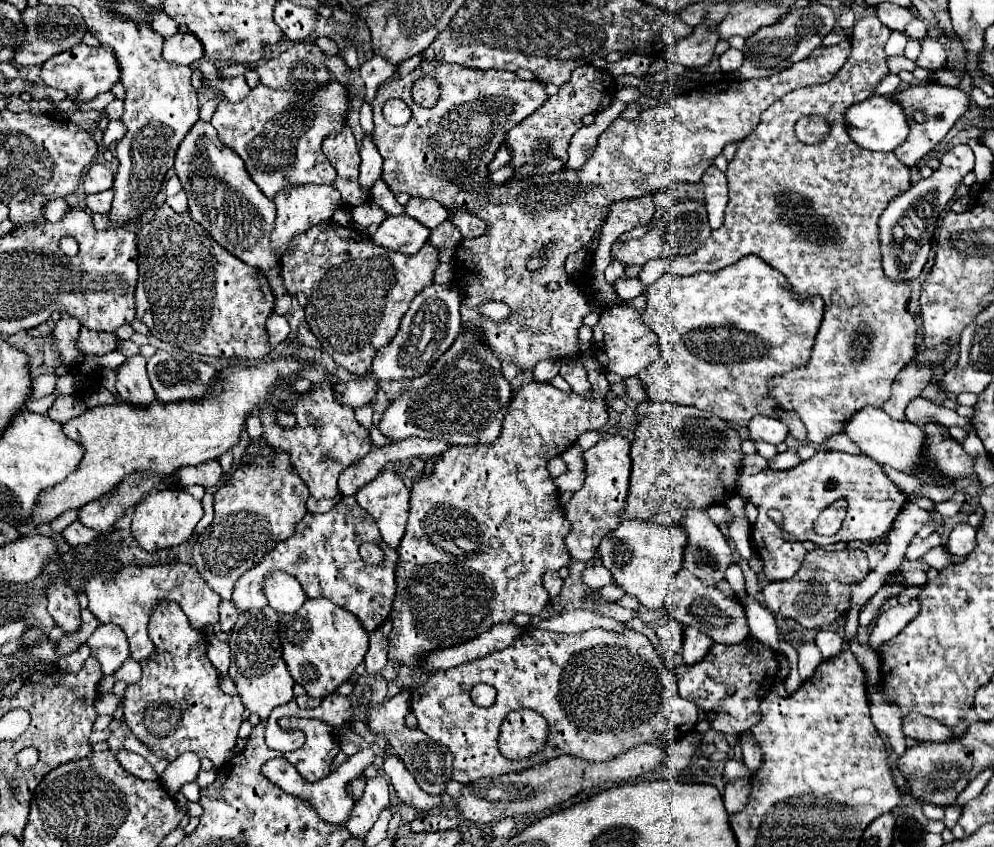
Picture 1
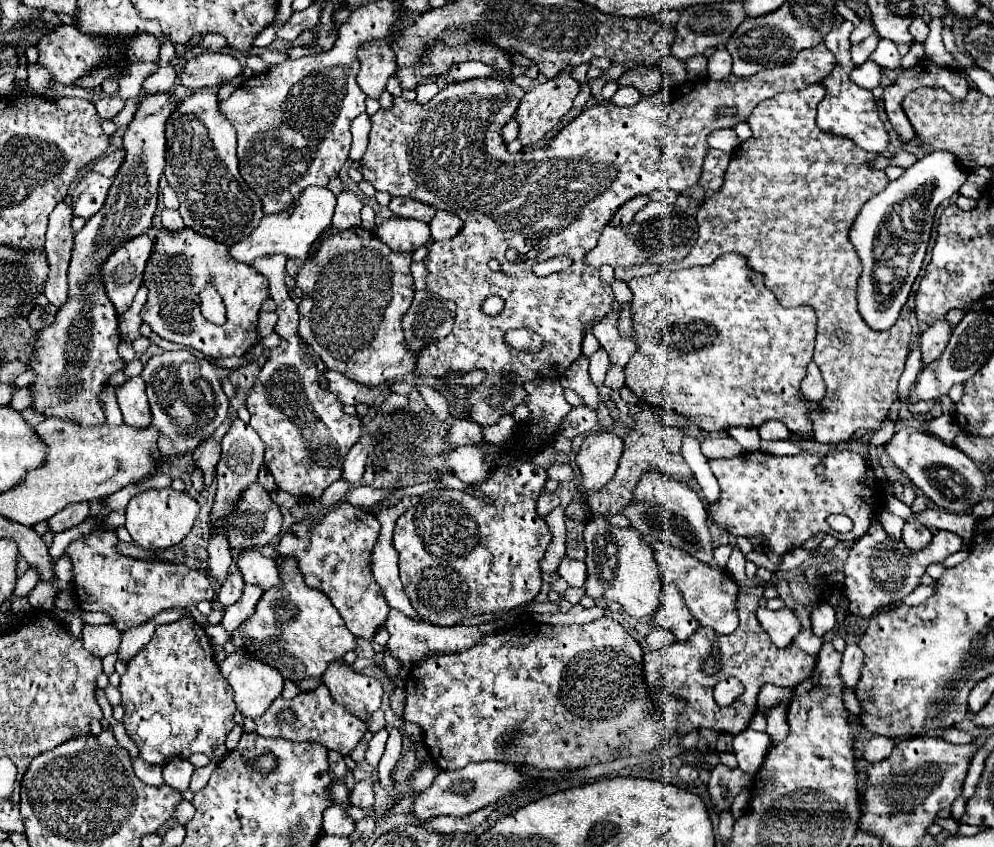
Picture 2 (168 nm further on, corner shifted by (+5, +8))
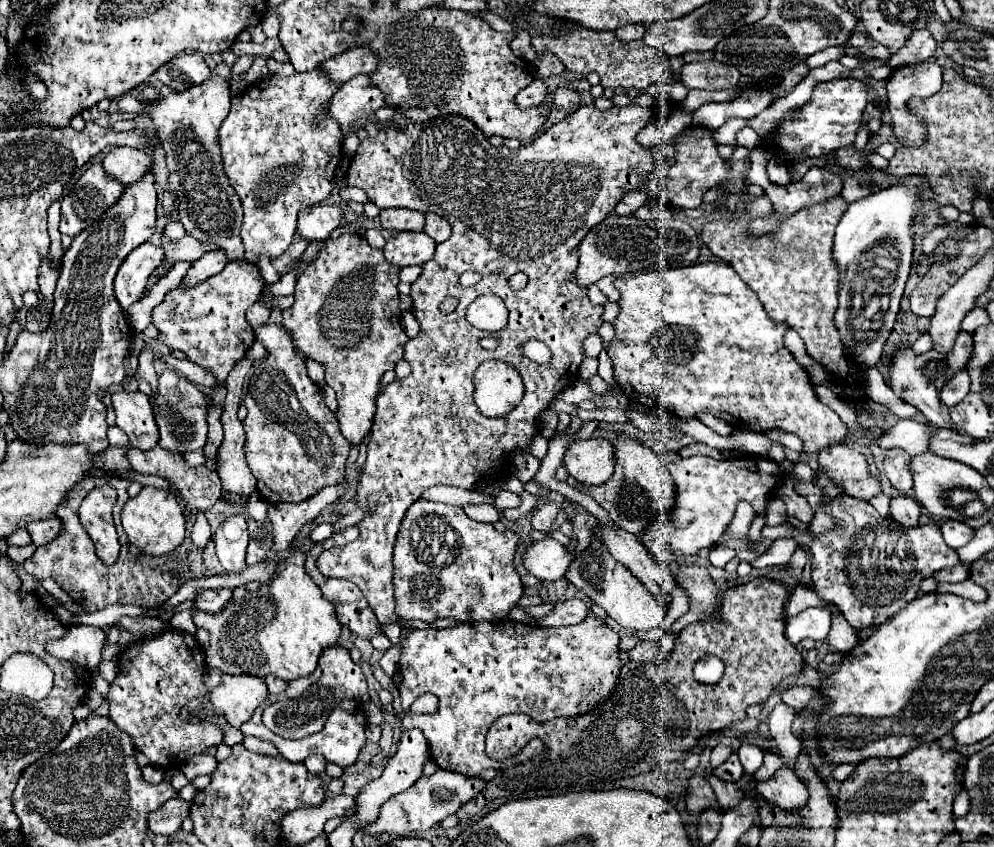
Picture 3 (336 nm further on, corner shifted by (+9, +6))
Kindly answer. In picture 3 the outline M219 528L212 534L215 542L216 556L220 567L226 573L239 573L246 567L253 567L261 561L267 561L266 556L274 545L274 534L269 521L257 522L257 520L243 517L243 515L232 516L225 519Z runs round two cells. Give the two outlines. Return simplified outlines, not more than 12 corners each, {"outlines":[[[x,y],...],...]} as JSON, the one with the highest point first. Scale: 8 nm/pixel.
{"outlines":[[[229,517],[212,534],[226,573],[246,568],[246,519]],[[246,519],[246,567],[253,567],[274,545],[269,521]]]}

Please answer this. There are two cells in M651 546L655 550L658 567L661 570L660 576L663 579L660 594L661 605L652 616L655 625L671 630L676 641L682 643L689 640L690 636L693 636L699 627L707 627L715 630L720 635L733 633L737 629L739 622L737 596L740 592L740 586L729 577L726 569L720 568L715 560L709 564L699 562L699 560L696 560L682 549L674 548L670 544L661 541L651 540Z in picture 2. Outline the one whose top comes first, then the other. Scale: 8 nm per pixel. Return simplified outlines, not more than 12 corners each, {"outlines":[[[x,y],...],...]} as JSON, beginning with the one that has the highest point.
{"outlines":[[[651,540],[700,627],[731,634],[740,586],[716,561]],[[663,580],[655,625],[686,642],[700,624],[673,581]]]}

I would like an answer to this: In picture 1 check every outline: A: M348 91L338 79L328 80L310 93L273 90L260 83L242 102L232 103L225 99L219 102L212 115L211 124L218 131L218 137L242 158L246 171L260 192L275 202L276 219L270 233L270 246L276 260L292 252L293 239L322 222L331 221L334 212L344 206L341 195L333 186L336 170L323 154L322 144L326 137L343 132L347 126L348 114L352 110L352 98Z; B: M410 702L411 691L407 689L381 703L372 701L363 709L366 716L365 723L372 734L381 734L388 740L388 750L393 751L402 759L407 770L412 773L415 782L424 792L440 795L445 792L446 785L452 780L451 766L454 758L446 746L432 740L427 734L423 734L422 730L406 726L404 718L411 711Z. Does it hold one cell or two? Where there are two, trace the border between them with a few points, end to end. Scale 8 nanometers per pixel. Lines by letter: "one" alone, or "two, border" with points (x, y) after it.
A: two, border (332, 185), (302, 184), (288, 186), (283, 188), (273, 198), (273, 201)
B: one

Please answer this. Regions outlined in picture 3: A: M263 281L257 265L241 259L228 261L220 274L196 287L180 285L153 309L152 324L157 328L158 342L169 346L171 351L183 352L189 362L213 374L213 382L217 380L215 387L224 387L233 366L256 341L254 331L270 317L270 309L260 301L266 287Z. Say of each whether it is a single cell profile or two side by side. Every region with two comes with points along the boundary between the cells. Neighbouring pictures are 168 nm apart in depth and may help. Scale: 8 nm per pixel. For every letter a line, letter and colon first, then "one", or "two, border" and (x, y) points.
A: two, border (259, 301), (255, 302), (245, 312), (245, 318), (253, 331)

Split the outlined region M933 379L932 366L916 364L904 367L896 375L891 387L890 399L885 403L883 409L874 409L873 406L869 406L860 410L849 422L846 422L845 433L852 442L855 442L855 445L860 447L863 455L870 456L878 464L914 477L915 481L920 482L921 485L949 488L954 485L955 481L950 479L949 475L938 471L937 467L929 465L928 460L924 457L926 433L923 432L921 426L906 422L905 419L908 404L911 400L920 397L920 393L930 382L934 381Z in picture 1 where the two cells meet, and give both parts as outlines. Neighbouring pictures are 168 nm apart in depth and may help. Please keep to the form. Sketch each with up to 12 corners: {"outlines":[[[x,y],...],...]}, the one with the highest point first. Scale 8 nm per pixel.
{"outlines":[[[932,366],[904,367],[883,406],[892,420],[906,421],[908,404],[934,381]],[[866,407],[845,433],[880,465],[921,485],[953,479],[925,459],[921,426]]]}

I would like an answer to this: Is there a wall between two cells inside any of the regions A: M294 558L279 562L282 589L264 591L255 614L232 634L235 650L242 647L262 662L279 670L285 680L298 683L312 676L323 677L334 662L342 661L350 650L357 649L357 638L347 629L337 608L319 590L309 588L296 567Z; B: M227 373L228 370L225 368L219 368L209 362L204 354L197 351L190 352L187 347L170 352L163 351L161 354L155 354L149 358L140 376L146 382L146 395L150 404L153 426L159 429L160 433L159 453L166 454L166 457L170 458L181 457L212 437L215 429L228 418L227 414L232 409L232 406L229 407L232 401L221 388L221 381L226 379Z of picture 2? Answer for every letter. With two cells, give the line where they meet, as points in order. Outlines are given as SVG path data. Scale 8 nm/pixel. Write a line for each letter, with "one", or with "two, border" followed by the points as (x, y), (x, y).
A: one
B: one

